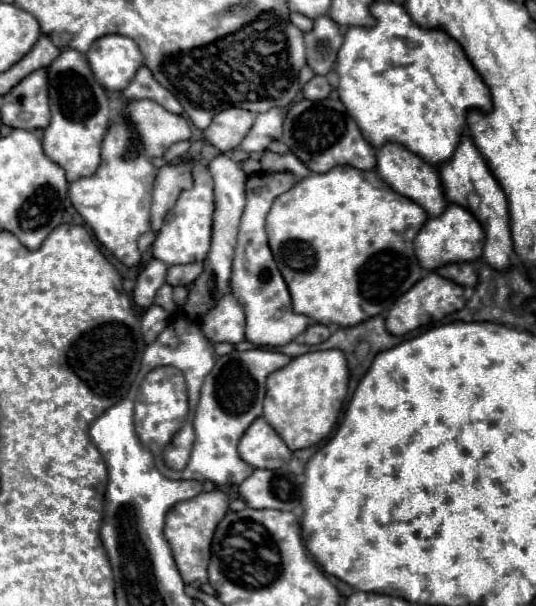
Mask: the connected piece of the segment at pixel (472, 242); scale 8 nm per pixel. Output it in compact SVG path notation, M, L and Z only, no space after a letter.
M448 204L448 208L434 218L428 218L422 226L422 230L414 238L414 252L420 262L420 266L428 270L436 270L450 262L474 262L482 256L484 248L484 228L468 210L456 204Z

